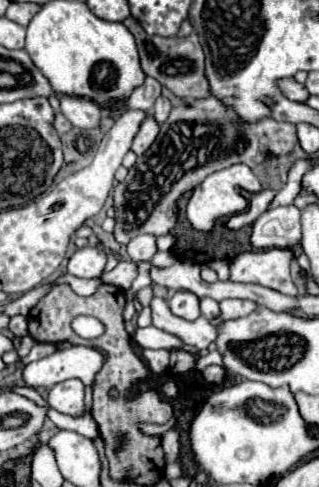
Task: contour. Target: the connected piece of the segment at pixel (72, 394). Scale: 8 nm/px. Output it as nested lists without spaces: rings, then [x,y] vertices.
[[[68,379],[58,383],[48,393],[48,403],[52,409],[78,417],[84,411],[84,385],[78,379]]]

